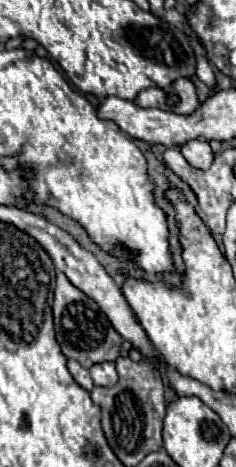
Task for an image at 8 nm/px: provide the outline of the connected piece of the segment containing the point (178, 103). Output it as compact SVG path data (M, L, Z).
M187 78L175 80L171 84L171 88L167 88L167 90L161 90L161 88L143 90L135 102L143 108L159 108L159 110L167 110L167 112L175 112L175 114L183 114L183 116L193 114L199 104L195 86Z

